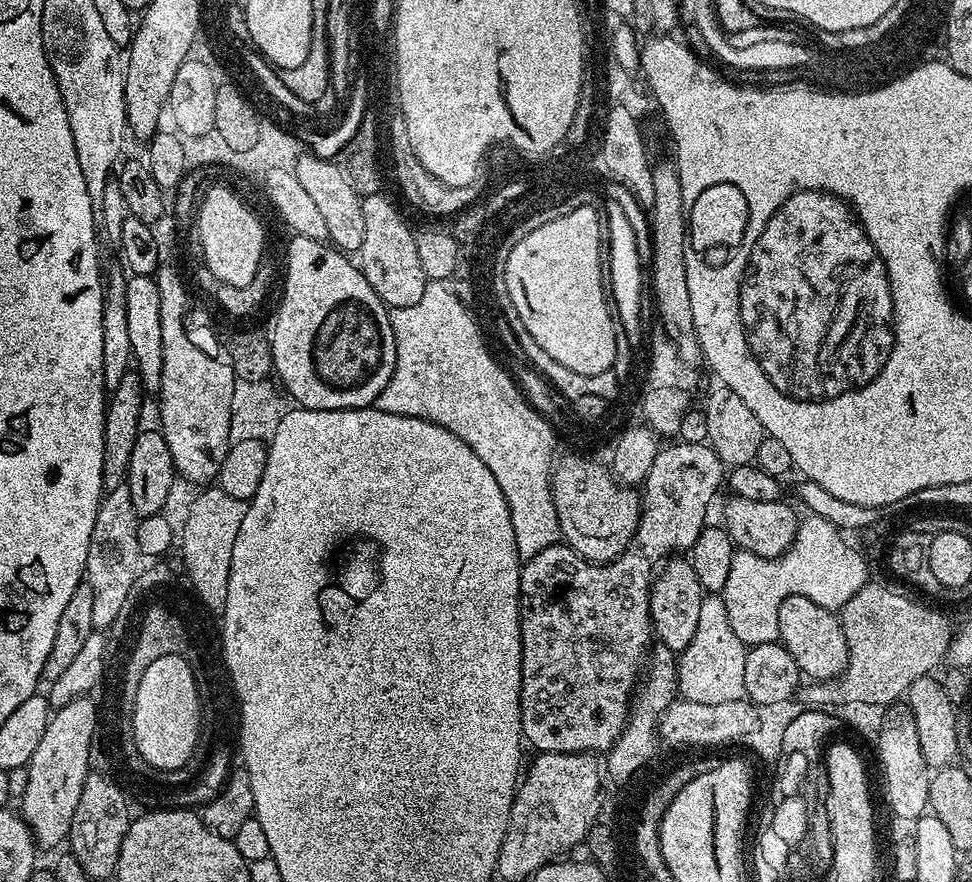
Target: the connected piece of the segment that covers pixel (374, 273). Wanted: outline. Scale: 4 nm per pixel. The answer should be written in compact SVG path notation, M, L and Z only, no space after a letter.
M384 194L365 196L359 203L362 206L362 222L366 225L366 234L362 234L362 246L358 253L360 271L389 309L414 306L414 302L422 299L422 290L426 290L430 282L424 277L418 249L414 247L413 229L408 229L399 210Z

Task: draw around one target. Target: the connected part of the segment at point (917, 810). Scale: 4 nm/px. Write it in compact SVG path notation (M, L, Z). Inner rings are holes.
M900 702L883 709L881 732L874 743L880 768L884 771L884 796L888 799L889 813L898 818L919 820L928 808L928 782L930 769L922 758L918 746L918 730L914 727L914 714Z

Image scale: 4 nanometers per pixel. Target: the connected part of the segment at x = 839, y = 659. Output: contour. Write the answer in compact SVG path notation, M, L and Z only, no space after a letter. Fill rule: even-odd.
M786 597L778 609L779 643L791 654L801 673L809 681L823 682L835 680L844 673L848 661L846 634L840 625L840 617L835 611L824 609L809 598Z

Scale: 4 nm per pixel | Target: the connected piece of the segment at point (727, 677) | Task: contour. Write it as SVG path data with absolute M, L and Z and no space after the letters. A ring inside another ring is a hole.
M718 594L705 595L694 637L677 659L679 695L698 704L721 704L745 699L747 653L748 647L736 637L728 622L723 597Z

